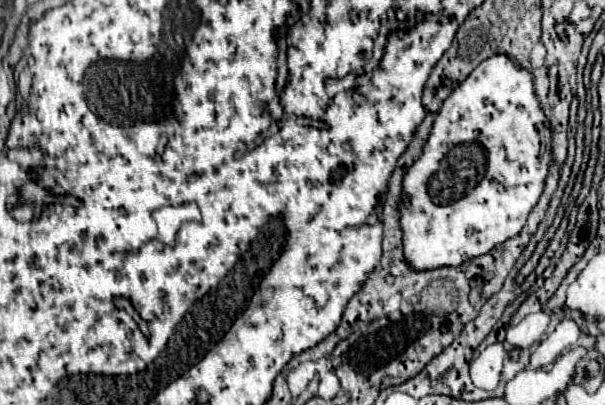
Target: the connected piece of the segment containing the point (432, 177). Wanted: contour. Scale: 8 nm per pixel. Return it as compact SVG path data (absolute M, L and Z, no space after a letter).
M493 55L445 99L433 131L425 141L421 159L405 171L403 183L403 253L413 271L439 267L459 267L463 261L489 253L493 247L519 235L529 211L543 193L549 167L549 133L547 119L533 91L529 71L517 71L507 55Z

